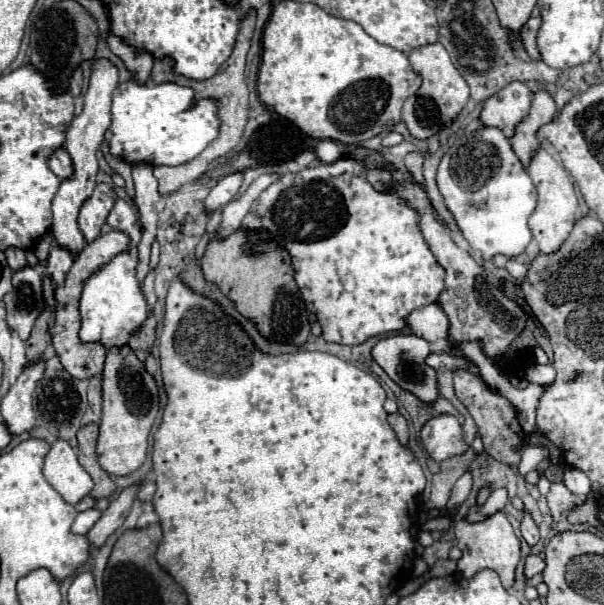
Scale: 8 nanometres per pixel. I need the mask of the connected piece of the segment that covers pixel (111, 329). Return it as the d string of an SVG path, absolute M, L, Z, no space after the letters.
M117 200L113 210L109 212L107 224L129 236L129 248L117 254L111 262L107 262L99 270L95 270L83 282L83 292L79 298L79 314L81 314L79 340L103 344L107 350L111 350L111 348L127 346L131 336L141 330L149 312L147 312L147 300L141 282L137 278L137 264L139 264L137 244L141 240L141 226L137 222L133 208L125 200Z

